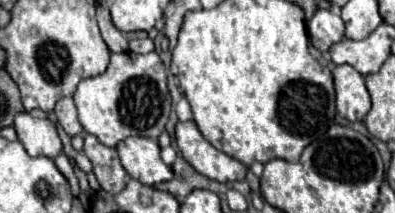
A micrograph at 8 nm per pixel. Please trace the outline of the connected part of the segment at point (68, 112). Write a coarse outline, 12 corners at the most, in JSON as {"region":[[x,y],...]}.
{"region":[[72,98],[56,102],[54,114],[68,136],[82,134]]}

